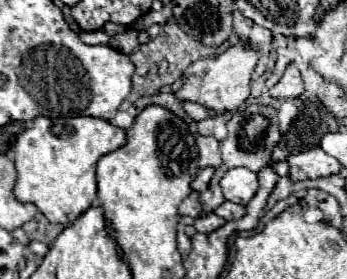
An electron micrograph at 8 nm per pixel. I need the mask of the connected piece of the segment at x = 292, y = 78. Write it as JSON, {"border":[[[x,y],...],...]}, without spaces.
{"border":[[[289,64],[285,68],[285,74],[281,76],[281,80],[269,90],[269,94],[273,98],[281,98],[281,100],[283,98],[299,98],[303,92],[305,92],[305,86],[303,86],[301,74],[295,64]]]}

